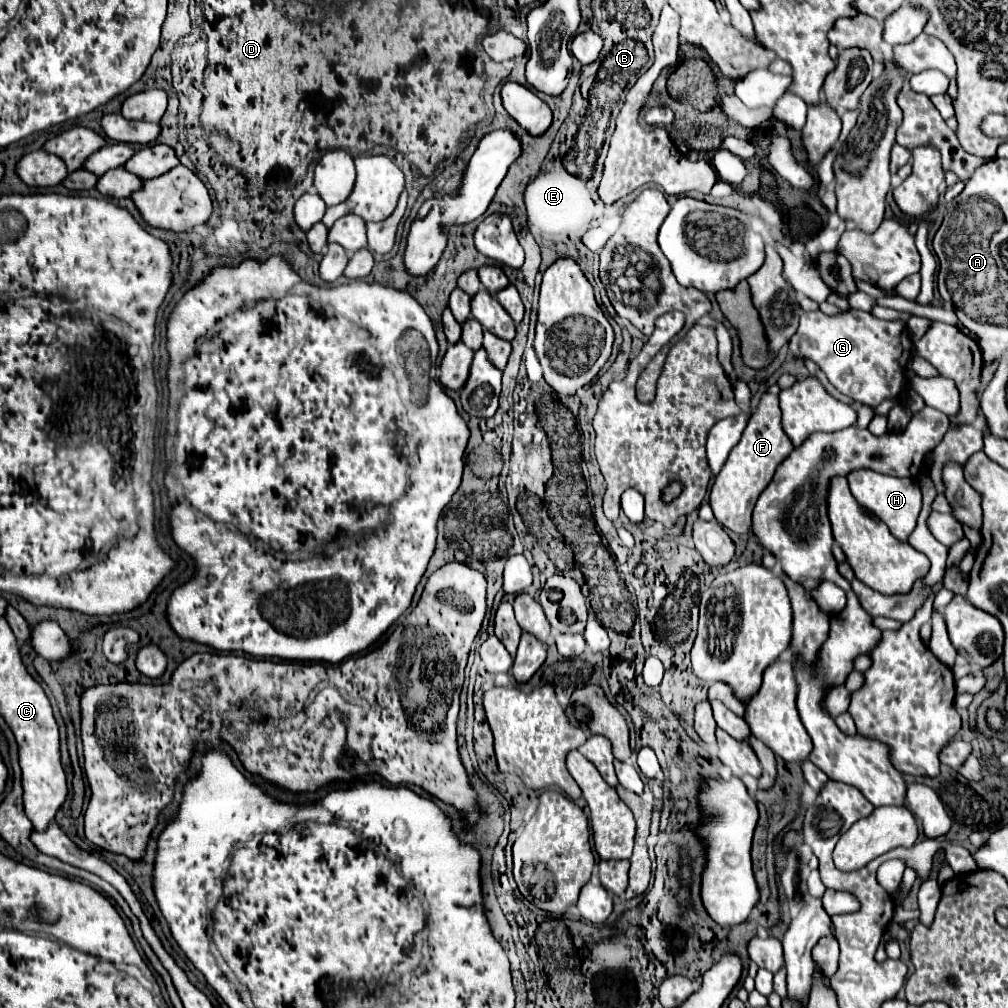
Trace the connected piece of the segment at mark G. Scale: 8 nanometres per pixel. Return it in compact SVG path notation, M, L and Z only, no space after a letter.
M850 309L846 313L838 315L826 315L822 311L808 311L802 313L800 317L800 327L790 339L790 351L802 359L808 357L818 367L826 373L828 381L844 395L856 399L858 403L868 403L868 405L880 405L884 399L896 399L902 401L904 395L904 385L906 385L906 375L904 369L910 361L912 353L912 339L908 335L908 327L904 321L884 321L874 317L872 313Z

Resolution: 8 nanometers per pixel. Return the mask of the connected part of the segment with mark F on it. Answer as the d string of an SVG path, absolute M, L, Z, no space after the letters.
M764 393L756 413L750 417L750 421L742 433L740 443L732 449L720 475L712 481L712 491L710 491L712 511L714 511L716 519L724 525L724 529L734 531L738 535L744 535L750 531L752 509L754 509L758 495L770 483L780 461L784 461L790 455L790 451L794 449L792 441L788 439L788 435L782 429L780 415L782 415L782 411L778 405L778 395Z

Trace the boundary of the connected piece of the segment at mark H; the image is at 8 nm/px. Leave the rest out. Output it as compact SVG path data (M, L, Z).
M860 469L860 471L852 471L848 475L848 485L850 485L850 493L854 495L854 499L872 515L876 515L878 519L882 519L882 523L888 525L890 533L894 537L898 535L910 535L916 527L918 515L920 515L920 485L918 481L912 479L898 479L898 477L890 477L890 475L882 475L870 469Z

